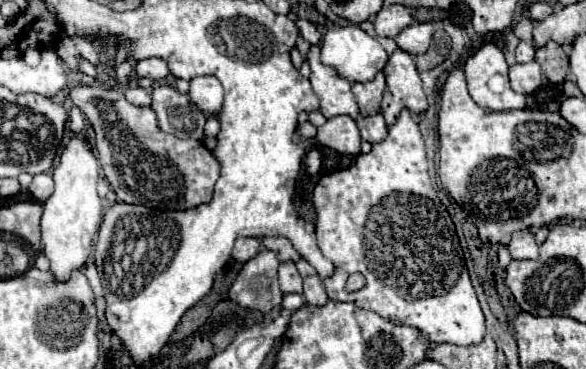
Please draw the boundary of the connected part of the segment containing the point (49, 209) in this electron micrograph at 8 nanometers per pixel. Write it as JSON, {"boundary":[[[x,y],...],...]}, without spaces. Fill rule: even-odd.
{"boundary":[[[81,137],[71,139],[53,169],[55,191],[43,203],[45,211],[41,217],[41,251],[49,259],[49,271],[59,283],[69,281],[71,273],[83,269],[91,259],[97,231],[101,225],[101,199],[97,195],[97,177],[99,161],[95,153],[89,151],[87,141]]]}

